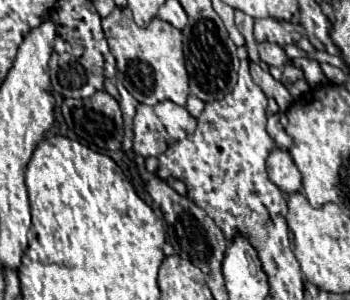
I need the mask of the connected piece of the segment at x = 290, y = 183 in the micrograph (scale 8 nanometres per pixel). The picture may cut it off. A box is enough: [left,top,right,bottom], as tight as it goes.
[267,147,301,195]

